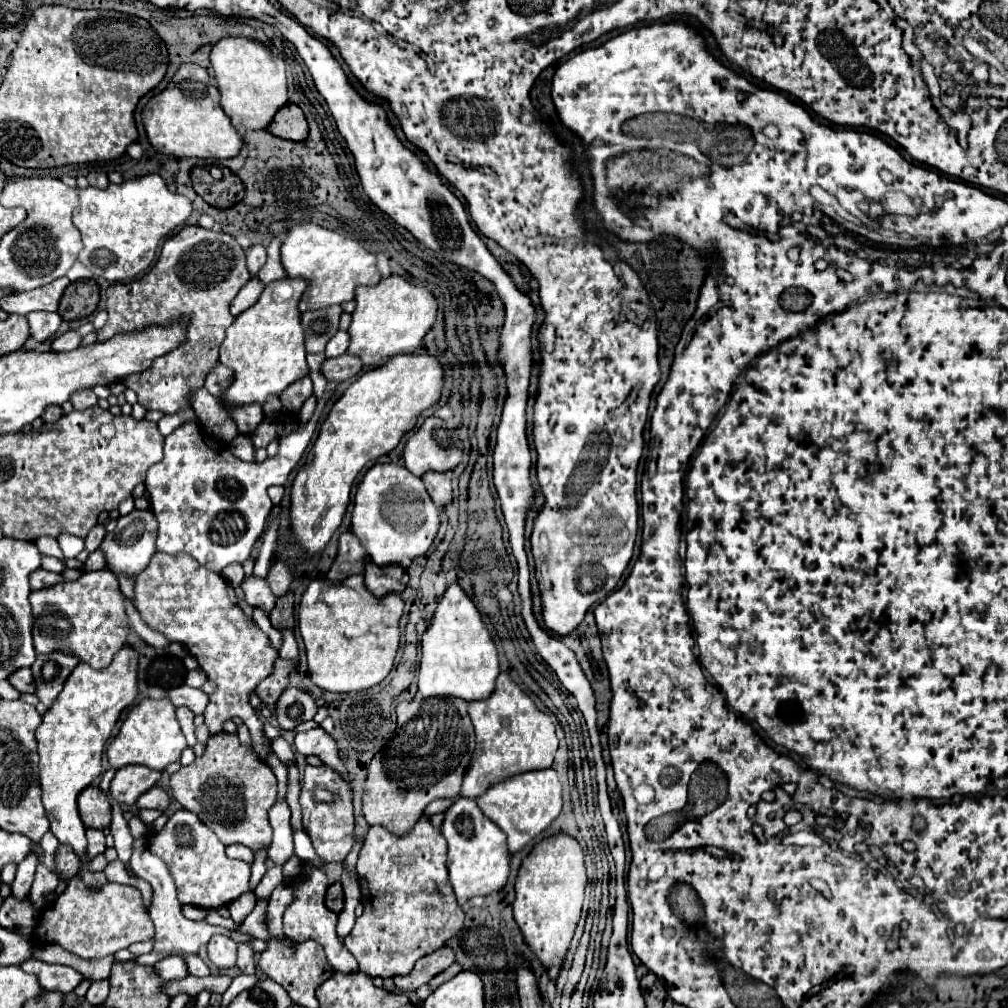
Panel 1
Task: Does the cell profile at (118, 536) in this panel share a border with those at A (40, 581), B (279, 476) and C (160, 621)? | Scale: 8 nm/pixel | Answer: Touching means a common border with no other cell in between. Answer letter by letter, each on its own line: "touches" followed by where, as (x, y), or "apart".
A: apart
B: touches (156, 528)
C: touches (145, 566)

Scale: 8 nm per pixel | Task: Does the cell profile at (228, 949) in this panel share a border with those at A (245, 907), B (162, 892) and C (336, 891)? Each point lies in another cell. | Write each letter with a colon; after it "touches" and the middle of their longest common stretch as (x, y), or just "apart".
A: apart
B: touches (224, 936)
C: apart

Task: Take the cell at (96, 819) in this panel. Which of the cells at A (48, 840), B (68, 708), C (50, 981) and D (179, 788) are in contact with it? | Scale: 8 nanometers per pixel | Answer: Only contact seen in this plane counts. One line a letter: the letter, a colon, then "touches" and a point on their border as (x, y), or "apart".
A: apart
B: touches (77, 805)
C: apart
D: apart

